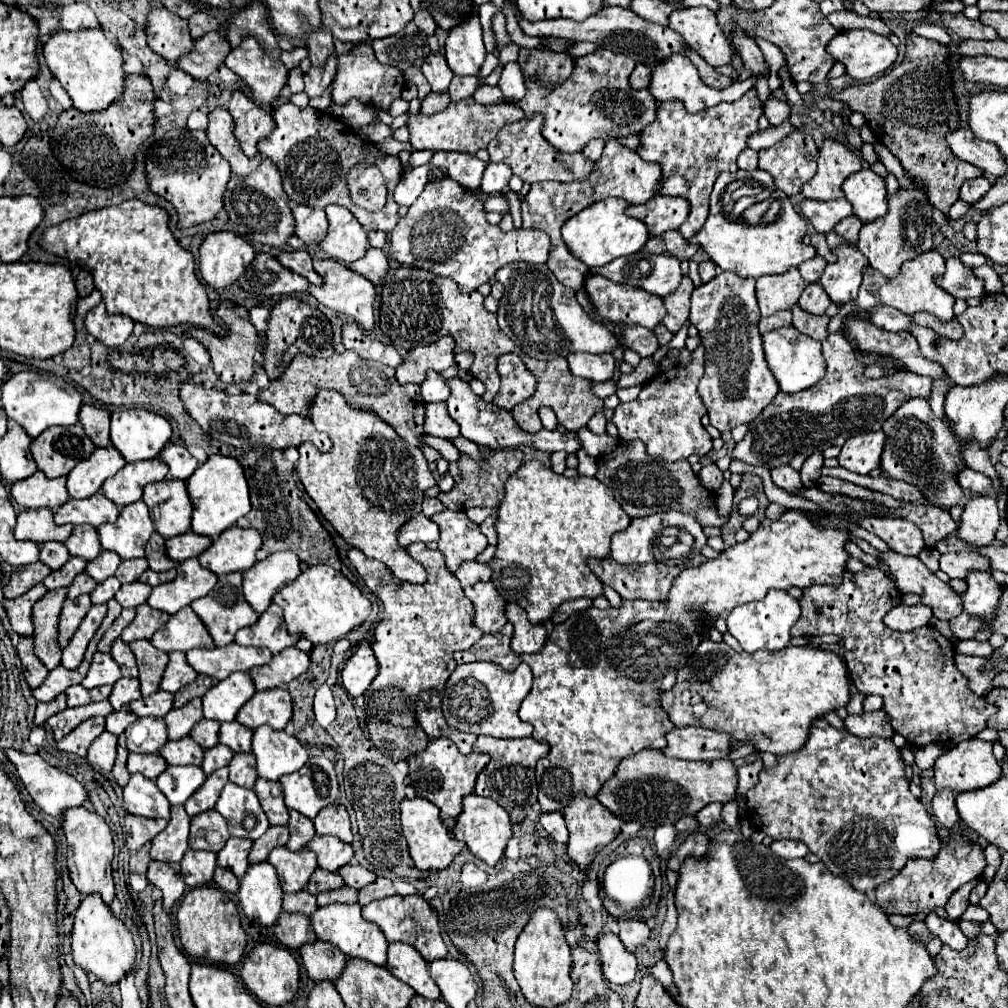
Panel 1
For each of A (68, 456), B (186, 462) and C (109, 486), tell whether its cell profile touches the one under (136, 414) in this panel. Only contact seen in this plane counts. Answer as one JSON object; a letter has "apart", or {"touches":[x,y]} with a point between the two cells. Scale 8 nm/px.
{"A":"apart","B":{"touches":[162,449]},"C":{"touches":[142,460]}}

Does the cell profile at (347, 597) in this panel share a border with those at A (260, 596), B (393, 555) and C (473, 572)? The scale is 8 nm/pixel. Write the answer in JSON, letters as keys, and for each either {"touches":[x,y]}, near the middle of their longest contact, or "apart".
{"A":{"touches":[287,584]},"B":"apart","C":"apart"}

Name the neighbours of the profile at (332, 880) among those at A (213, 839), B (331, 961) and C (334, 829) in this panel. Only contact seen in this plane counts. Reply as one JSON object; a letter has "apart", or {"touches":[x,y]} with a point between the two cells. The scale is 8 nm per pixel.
{"A":"apart","B":"apart","C":"apart"}

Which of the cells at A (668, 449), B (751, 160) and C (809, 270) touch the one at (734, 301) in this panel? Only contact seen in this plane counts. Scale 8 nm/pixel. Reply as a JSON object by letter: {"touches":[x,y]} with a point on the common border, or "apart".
{"A":{"touches":[701,378]},"B":"apart","C":"apart"}

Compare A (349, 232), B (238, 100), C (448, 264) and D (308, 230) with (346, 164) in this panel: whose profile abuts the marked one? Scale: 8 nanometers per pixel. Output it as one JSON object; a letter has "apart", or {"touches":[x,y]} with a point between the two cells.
{"A":{"touches":[351,213]},"B":{"touches":[268,133]},"C":{"touches":[395,224]},"D":{"touches":[307,205]}}

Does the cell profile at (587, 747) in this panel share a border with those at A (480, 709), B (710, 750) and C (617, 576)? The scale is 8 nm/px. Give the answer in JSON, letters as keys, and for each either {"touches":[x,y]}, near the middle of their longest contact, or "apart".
{"A":{"touches":[525,698]},"B":{"touches":[665,737]},"C":{"touches":[655,600]}}

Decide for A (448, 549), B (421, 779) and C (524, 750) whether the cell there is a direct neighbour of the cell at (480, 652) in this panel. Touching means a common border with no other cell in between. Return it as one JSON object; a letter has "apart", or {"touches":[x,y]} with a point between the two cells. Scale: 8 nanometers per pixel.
{"A":"apart","B":"apart","C":"apart"}

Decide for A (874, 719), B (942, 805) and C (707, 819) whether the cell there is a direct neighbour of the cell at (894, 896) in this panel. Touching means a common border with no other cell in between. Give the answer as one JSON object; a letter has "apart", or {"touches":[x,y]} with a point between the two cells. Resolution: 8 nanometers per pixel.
{"A":"apart","B":{"touches":[955,824]},"C":"apart"}

